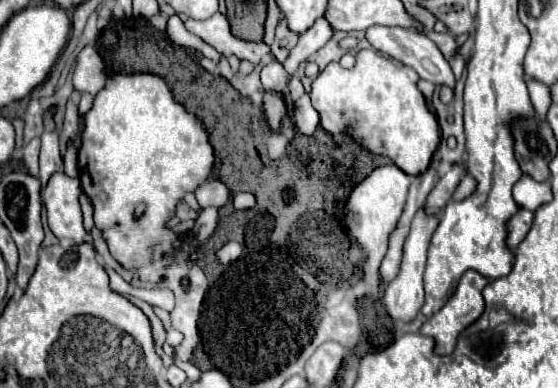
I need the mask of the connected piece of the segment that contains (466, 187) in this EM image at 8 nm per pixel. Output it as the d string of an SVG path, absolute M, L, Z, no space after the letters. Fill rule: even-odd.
M466 173L466 175L462 177L462 181L460 181L460 185L456 187L456 193L452 195L452 199L454 199L454 201L462 201L464 197L468 197L468 195L474 191L474 187L476 187L476 181Z

